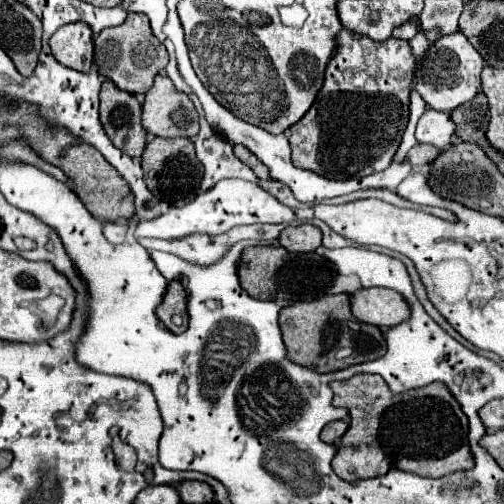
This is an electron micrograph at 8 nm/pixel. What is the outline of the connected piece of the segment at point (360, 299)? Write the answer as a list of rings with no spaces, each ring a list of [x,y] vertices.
[[[363,288],[351,294],[351,310],[357,320],[389,328],[397,326],[411,316],[411,306],[401,294],[389,288]]]

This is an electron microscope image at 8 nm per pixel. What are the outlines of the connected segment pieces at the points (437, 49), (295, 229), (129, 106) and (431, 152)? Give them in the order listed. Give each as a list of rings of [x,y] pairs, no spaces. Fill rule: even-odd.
[[[457,30],[453,34],[441,36],[421,56],[415,72],[415,80],[417,80],[415,88],[421,94],[421,98],[427,102],[427,106],[439,112],[451,112],[459,104],[469,102],[481,90],[483,66],[485,66],[485,60],[481,58],[481,54],[477,54],[477,50],[469,44],[465,34]]]
[[[299,224],[299,226],[287,226],[281,236],[281,246],[289,252],[313,252],[321,246],[323,234],[317,226],[311,224]]]
[[[105,80],[101,86],[101,124],[111,142],[131,158],[141,158],[147,132],[141,126],[141,102],[135,94],[119,90]]]
[[[417,144],[409,150],[407,154],[407,160],[411,162],[413,168],[421,168],[421,166],[427,166],[429,162],[433,162],[433,158],[437,158],[439,150],[435,146],[429,146],[429,144]]]

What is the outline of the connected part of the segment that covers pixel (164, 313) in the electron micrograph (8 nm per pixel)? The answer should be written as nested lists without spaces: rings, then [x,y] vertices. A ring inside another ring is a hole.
[[[173,280],[169,282],[169,288],[165,292],[165,298],[163,298],[163,304],[157,308],[157,314],[159,314],[159,320],[167,326],[167,330],[175,332],[175,334],[181,334],[187,330],[187,292],[185,288],[181,286],[181,282]],[[175,316],[181,316],[181,326],[175,326],[173,318]]]

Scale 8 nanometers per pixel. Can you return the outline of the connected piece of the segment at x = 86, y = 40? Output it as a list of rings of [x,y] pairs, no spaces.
[[[85,22],[61,26],[49,40],[53,56],[67,68],[89,72],[93,66],[93,32]]]

